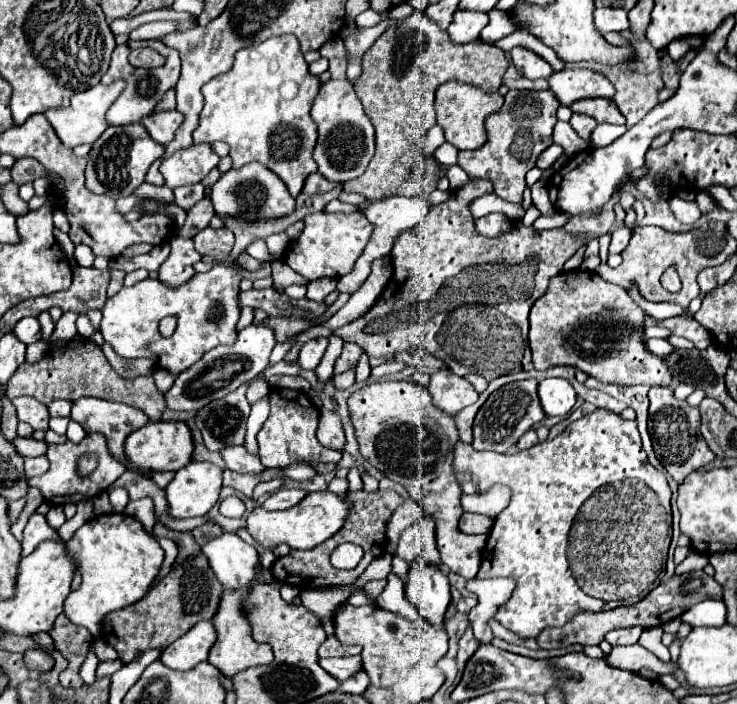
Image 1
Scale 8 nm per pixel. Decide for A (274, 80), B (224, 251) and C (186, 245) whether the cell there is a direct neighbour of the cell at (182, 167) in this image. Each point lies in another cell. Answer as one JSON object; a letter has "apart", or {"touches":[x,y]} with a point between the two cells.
{"A":{"touches":[202,142]},"B":"apart","C":"apart"}

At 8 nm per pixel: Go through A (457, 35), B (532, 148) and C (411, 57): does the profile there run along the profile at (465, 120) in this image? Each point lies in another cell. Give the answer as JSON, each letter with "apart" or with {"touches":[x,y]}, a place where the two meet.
{"A":"apart","B":{"touches":[485,129]},"C":{"touches":[462,82]}}

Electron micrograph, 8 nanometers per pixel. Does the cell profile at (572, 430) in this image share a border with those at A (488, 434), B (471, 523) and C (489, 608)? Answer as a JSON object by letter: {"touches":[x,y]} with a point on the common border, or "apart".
{"A":{"touches":[486,450]},"B":{"touches":[490,527]},"C":{"touches":[511,592]}}

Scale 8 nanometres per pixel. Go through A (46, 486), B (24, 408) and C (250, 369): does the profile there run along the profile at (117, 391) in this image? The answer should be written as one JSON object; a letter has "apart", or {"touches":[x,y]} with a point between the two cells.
{"A":"apart","B":{"touches":[31,397]},"C":{"touches":[164,401]}}

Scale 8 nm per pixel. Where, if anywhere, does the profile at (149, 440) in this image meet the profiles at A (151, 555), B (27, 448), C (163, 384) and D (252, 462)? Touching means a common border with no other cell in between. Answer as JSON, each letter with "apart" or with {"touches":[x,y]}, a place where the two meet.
{"A":"apart","B":"apart","C":"apart","D":"apart"}

